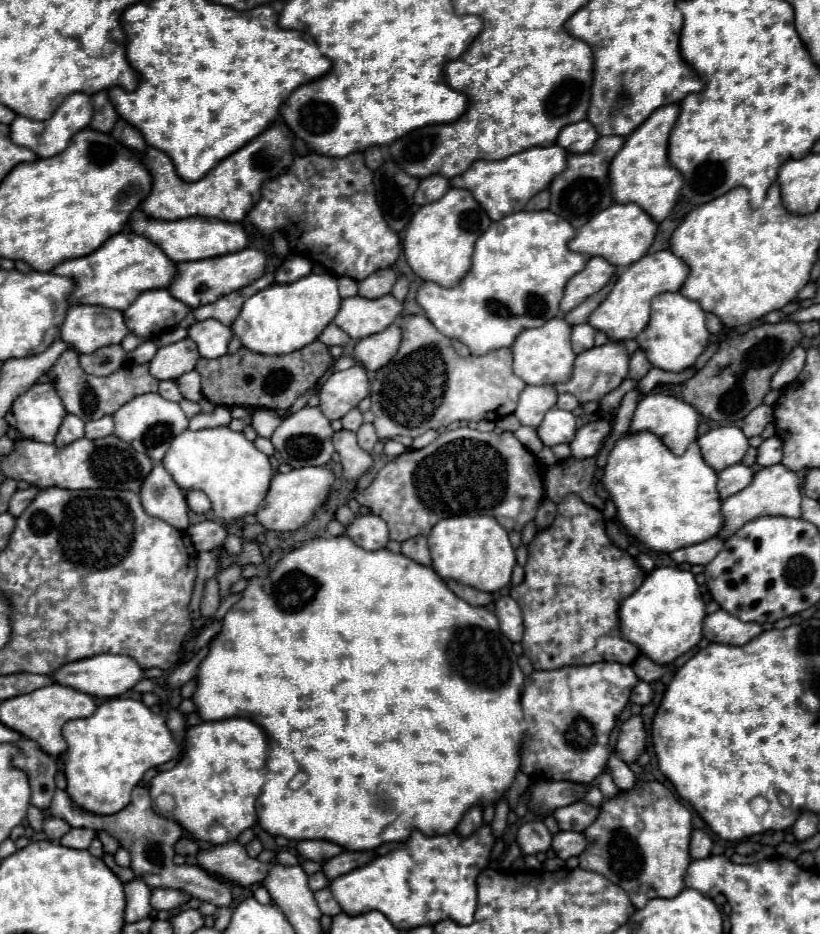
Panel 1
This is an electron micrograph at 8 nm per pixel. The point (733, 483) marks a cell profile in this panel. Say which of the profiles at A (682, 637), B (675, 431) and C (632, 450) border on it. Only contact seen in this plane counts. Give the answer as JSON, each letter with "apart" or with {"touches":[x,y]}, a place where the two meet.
{"A":"apart","B":"apart","C":{"touches":[717,487]}}

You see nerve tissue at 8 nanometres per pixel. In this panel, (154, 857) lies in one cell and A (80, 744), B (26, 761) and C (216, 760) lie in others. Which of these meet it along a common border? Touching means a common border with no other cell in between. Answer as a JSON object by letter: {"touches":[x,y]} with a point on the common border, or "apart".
{"A":{"touches":[120,810]},"B":{"touches":[51,801]},"C":{"touches":[171,820]}}

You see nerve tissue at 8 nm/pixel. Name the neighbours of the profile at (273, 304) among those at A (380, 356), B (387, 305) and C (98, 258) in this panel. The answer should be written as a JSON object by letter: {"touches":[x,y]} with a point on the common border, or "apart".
{"A":"apart","B":{"touches":[338,310]},"C":"apart"}

